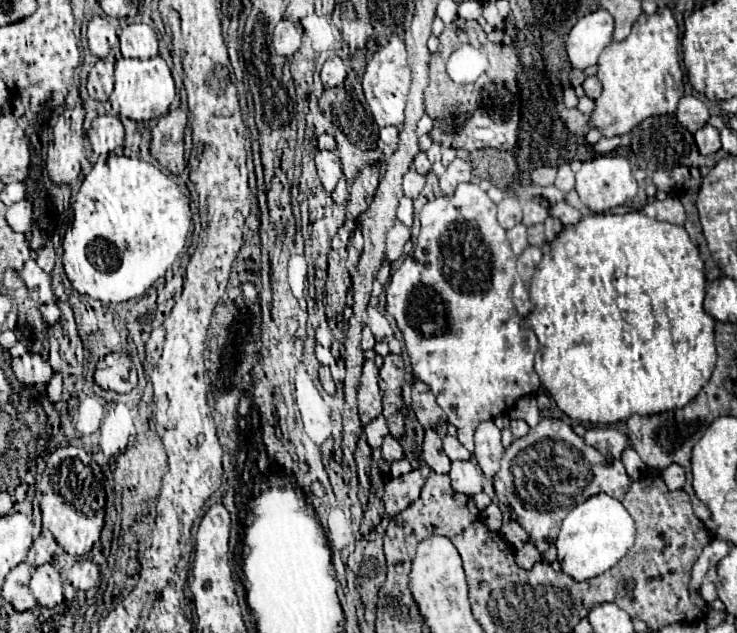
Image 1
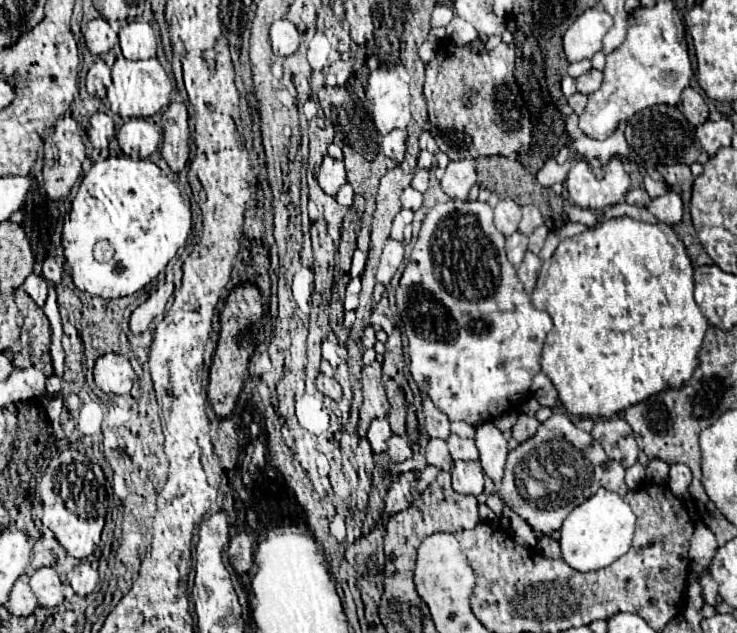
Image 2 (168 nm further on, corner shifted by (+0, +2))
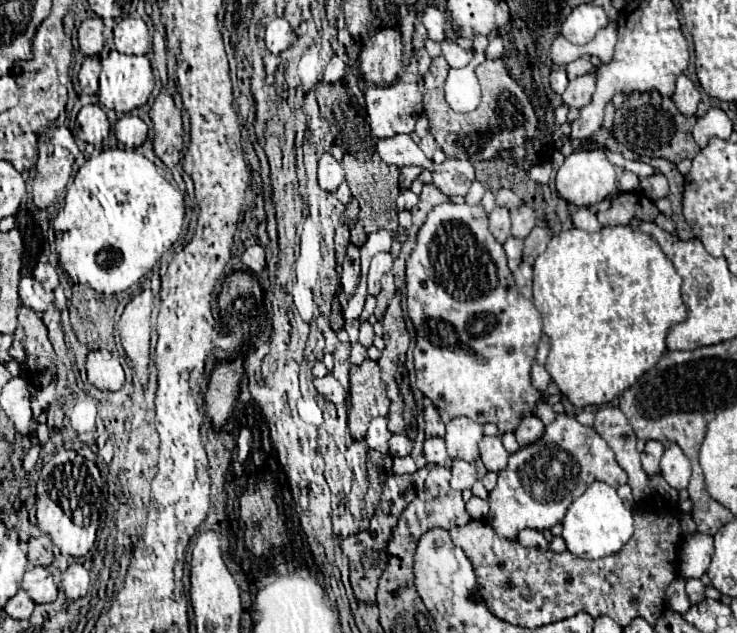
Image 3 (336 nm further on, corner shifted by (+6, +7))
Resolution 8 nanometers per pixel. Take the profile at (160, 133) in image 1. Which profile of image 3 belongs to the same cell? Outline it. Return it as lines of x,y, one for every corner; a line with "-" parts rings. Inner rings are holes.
168,93
156,97
150,119
154,123
154,153
168,169
172,169
180,163
184,131
180,109
176,109
174,99

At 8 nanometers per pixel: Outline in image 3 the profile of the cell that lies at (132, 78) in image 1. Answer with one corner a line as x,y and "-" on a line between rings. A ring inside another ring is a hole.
110,51
110,55
102,61
102,67
104,67
104,73
100,77
106,75
108,87
102,79
98,95
108,109
114,109
116,113
128,113
136,107
142,107
148,101
148,97
154,89
154,75
152,75
152,67
150,67
150,61
146,55
136,57
136,55
122,55
118,51

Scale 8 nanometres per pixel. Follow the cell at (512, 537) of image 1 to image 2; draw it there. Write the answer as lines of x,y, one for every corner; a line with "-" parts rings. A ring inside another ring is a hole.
550,536
540,538
538,548
540,548
540,550
542,550
542,554
544,554
544,556
548,556
548,558
560,558
560,556
562,556
562,554
560,554
560,546
558,546
558,542
556,542
556,540
552,540

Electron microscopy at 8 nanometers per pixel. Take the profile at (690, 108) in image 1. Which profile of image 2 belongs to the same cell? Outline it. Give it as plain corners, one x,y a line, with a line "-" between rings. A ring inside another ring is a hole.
690,86
682,92
680,110
688,118
688,122
692,122
694,126
700,126
702,122
708,120
708,106
706,106
704,98

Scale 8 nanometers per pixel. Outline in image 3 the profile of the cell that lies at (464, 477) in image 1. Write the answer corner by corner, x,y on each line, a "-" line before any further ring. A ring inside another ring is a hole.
454,459
452,461
452,479
450,479
450,485
458,491
464,491
464,489
472,489
472,485
476,483
476,467
468,461
462,461
462,459

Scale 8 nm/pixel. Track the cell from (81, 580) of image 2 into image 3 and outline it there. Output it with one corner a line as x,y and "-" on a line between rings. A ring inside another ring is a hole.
72,563
62,573
62,587
64,587
64,593
68,599
80,599
88,593
90,573
80,563

